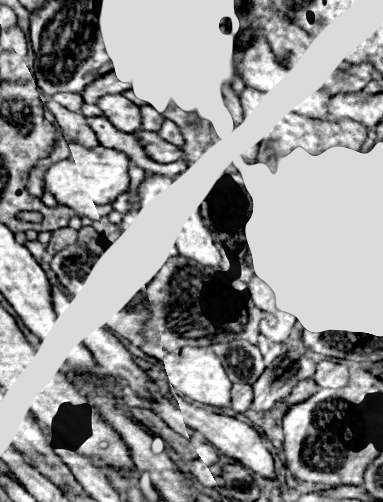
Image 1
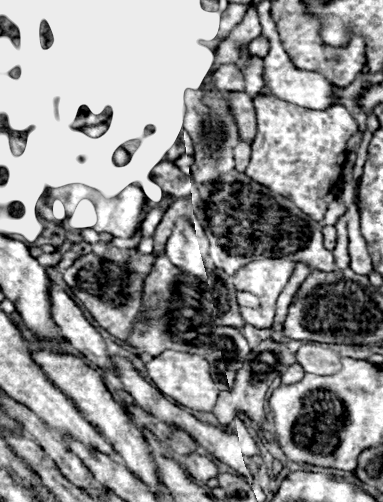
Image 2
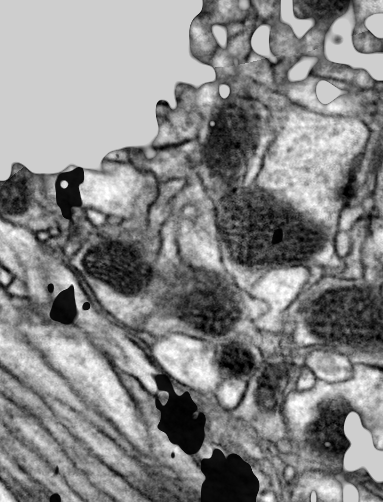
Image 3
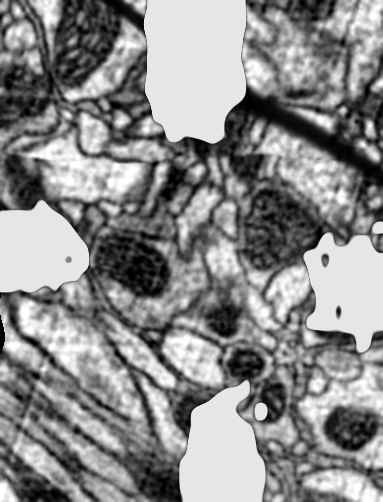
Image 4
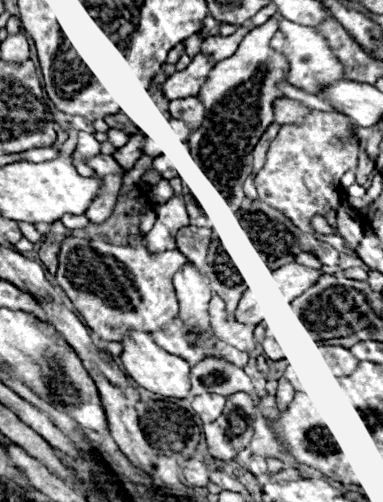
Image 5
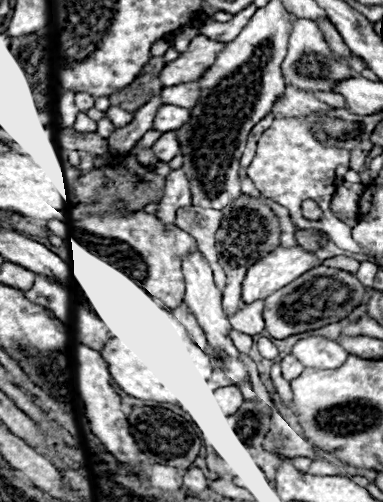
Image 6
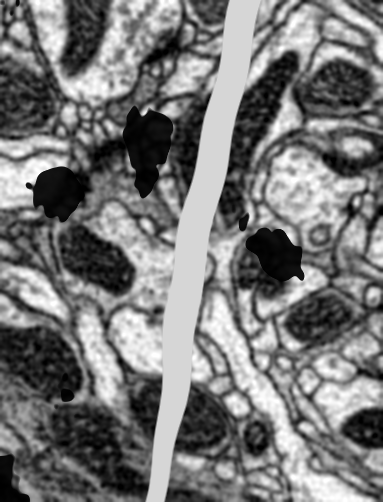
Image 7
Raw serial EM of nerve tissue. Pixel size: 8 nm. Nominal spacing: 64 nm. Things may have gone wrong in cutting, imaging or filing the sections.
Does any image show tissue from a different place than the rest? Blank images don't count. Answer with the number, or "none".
none

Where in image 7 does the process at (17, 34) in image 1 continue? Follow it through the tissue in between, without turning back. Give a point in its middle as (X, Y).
(21, 30)

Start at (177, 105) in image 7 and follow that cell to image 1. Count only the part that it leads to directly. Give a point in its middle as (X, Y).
(153, 120)

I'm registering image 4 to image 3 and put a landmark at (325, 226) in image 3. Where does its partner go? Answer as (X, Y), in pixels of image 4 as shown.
(341, 219)

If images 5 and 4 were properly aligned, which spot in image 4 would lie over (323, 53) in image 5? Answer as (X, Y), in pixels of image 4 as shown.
(283, 79)

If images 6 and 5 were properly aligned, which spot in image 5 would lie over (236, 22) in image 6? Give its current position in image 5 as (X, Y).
(238, 38)

